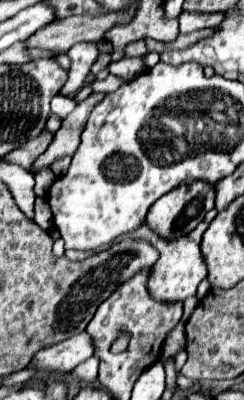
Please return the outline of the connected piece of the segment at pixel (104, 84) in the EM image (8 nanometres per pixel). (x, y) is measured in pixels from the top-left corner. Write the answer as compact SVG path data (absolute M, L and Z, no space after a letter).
M109 75L107 79L103 81L93 81L93 91L101 91L101 93L111 93L111 91L117 91L119 85L125 85L127 81L117 77L117 75Z

